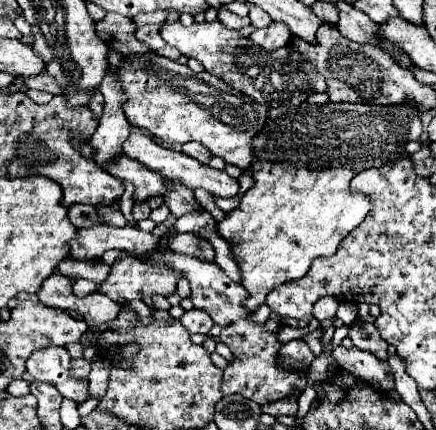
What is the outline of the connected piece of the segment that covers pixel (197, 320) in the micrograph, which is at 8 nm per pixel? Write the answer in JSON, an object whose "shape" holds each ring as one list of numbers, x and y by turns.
{"shape":[[190,310,186,312,180,322,188,328,190,334,208,334,210,328,214,326,214,322,210,320,210,316,206,316,206,312,196,312,196,310]]}

